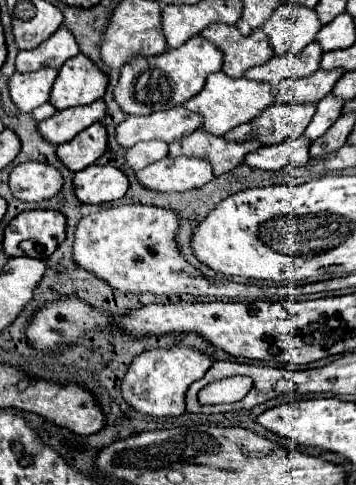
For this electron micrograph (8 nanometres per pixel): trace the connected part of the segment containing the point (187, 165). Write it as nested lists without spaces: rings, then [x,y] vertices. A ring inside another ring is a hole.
[[[163,158],[137,172],[143,188],[155,192],[187,192],[213,180],[211,164],[201,158]]]

